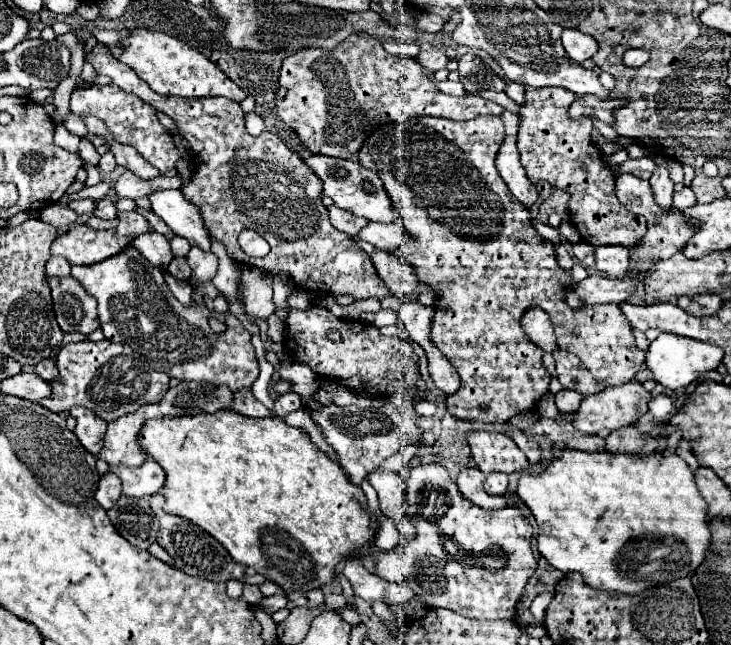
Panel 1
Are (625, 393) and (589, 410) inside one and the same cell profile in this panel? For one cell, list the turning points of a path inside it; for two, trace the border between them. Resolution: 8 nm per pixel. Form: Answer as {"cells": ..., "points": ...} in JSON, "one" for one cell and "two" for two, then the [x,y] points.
{"cells":"one","points":[[605,400]]}

